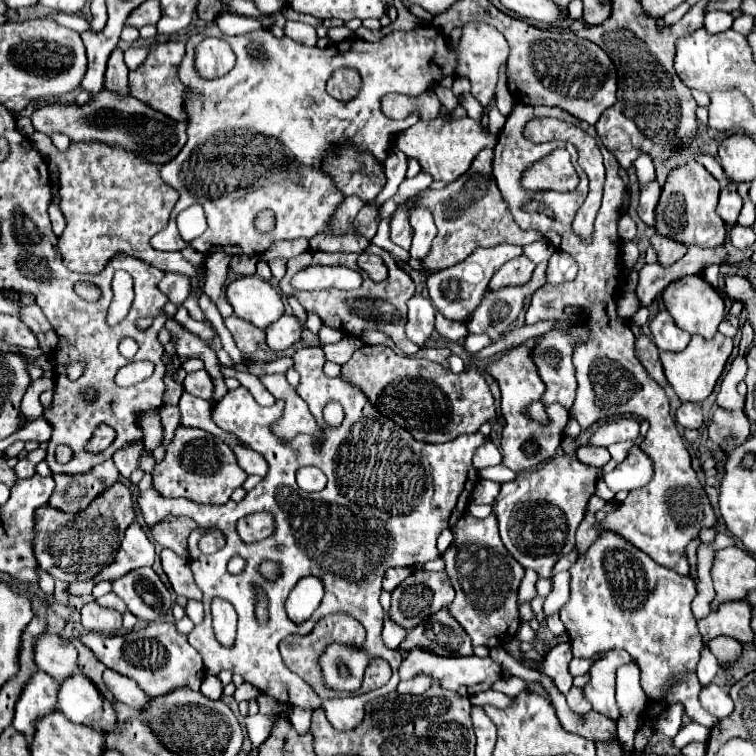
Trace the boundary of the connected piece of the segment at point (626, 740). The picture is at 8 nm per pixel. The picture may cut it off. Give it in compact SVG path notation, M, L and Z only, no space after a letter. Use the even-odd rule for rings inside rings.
M626 663L618 669L616 683L616 701L622 711L618 719L618 741L626 747L626 753L634 751L634 733L638 729L640 715L646 709L646 693L640 685L640 667L638 663Z

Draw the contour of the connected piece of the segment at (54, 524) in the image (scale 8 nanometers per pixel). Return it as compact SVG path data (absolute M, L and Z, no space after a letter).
M120 481L104 491L100 497L96 497L86 509L74 515L44 505L34 513L32 547L36 561L54 579L60 579L64 583L90 579L114 561L122 541L122 533L126 531L126 527L132 525L134 517L136 515L132 509L130 491Z

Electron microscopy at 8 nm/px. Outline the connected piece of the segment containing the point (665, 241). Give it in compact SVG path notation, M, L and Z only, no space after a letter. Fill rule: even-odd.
M654 233L650 241L652 241L652 247L658 251L658 263L662 263L664 267L672 265L680 257L684 257L684 253L688 249L686 245L678 245L678 241L670 241L668 237L662 237L660 233Z

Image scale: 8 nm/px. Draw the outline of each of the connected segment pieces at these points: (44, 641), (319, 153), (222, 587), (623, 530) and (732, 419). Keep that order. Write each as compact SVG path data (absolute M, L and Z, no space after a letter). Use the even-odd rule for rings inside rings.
M44 633L36 641L36 665L54 677L58 683L66 681L66 677L72 677L78 673L78 651L76 647L52 633Z
M470 23L464 25L464 33L458 47L450 47L444 39L444 35L430 25L418 27L414 31L392 31L384 39L376 43L368 43L364 39L354 37L352 41L340 41L338 45L328 45L326 49L318 47L306 47L290 37L274 37L268 29L258 29L248 35L234 35L228 37L220 33L216 25L208 25L202 33L192 35L186 43L186 57L180 65L180 81L192 89L192 97L186 101L186 113L188 113L188 143L182 147L182 151L166 165L162 165L162 179L178 189L180 199L176 203L176 209L170 215L170 223L158 231L150 240L151 246L160 251L182 251L186 245L192 245L202 255L210 255L216 251L226 251L230 255L262 255L266 251L266 235L260 235L254 227L254 217L262 209L274 209L276 213L276 227L272 233L272 239L312 239L318 233L332 233L330 219L334 217L338 205L342 205L344 197L336 189L332 177L328 173L322 173L322 161L330 147L340 143L352 143L358 151L368 151L374 155L376 161L384 163L388 157L388 151L392 147L394 137L402 131L412 127L420 115L410 113L402 121L388 119L382 109L380 101L388 93L400 93L408 97L420 97L430 81L440 81L446 75L458 73L458 61L460 61L460 75L468 77L471 83L470 93L482 103L482 107L488 107L494 99L496 83L498 83L498 69L508 59L508 45L504 35L486 25L486 23ZM206 37L220 37L230 43L232 51L236 53L236 65L234 69L220 77L220 79L204 79L196 73L194 67L194 49L196 45ZM254 41L264 47L264 51L270 55L270 61L266 65L250 61L250 55L246 51L248 43ZM340 67L354 67L362 75L362 89L354 101L338 101L326 93L326 81L330 75ZM200 203L206 211L208 229L194 239L192 243L184 243L176 229L176 215L194 205Z
M298 349L294 353L294 361L294 369L300 373L300 385L296 393L308 403L318 425L324 429L322 451L316 451L314 445L310 445L310 437L296 437L292 445L278 443L270 431L270 425L282 417L284 401L262 407L256 403L252 393L240 385L238 389L228 391L226 397L214 405L212 421L220 429L232 433L238 443L258 451L266 459L268 473L260 485L248 491L246 497L234 505L232 501L224 505L198 505L188 499L166 499L156 489L148 489L138 493L138 509L148 527L154 527L166 517L190 517L198 525L198 529L194 529L188 537L188 551L196 585L204 593L202 603L206 617L192 629L188 641L202 655L204 669L212 675L228 669L242 675L244 681L252 683L258 691L274 697L280 703L314 711L320 707L320 697L314 693L314 689L310 689L310 685L306 685L306 681L302 681L302 677L290 673L290 669L282 665L282 657L278 657L278 641L290 633L310 633L310 629L314 629L314 625L330 613L350 613L350 617L358 617L358 621L362 621L366 629L366 641L361 647L337 642L326 647L322 661L318 661L322 665L324 685L334 691L354 693L362 685L368 663L374 657L382 657L384 661L390 661L394 677L380 691L382 695L396 691L400 681L398 667L402 663L402 653L388 649L382 641L384 619L380 585L384 571L388 567L412 567L416 563L426 563L440 557L436 539L442 529L454 525L464 515L478 481L478 471L472 465L472 457L476 447L484 443L484 435L476 431L472 435L460 435L442 445L420 443L406 429L378 413L370 401L366 401L366 395L356 389L356 385L350 385L342 375L332 379L326 377L322 371L326 363L322 349ZM330 399L340 401L344 407L344 421L338 427L326 425L322 417L322 409ZM306 465L320 467L328 477L328 485L320 493L306 493L298 489L294 475L298 467ZM264 509L276 515L276 533L260 543L244 543L236 533L236 521L248 513ZM374 521L380 523L378 533L374 531ZM212 525L226 535L226 547L214 555L204 555L198 549L198 539L200 533ZM232 555L246 559L246 567L240 575L230 575L226 571L226 563ZM264 559L278 561L284 569L284 573L272 583L268 583L256 569ZM308 575L318 577L326 593L310 621L296 625L286 617L284 601L292 587ZM256 589L262 589L268 599L266 625L256 621ZM214 597L232 601L238 613L238 635L232 649L220 647L220 643L214 641L210 615L210 601ZM340 661L346 661L350 677L342 677L338 673Z
M516 103L514 109L512 109L512 113L510 113L508 119L506 119L506 125L504 125L504 129L500 131L498 143L496 143L496 147L494 147L494 178L498 189L500 189L500 193L502 193L502 197L504 197L504 201L506 201L506 205L508 205L508 209L510 209L510 213L512 213L512 217L514 217L514 221L518 223L518 227L524 230L533 229L534 231L540 231L544 237L550 237L552 243L554 243L560 251L570 253L570 255L576 259L578 267L580 267L574 281L568 281L560 285L549 285L549 283L546 283L544 287L540 287L540 289L532 295L530 307L528 307L528 311L526 311L526 325L532 325L532 323L544 321L544 319L560 319L562 323L560 323L558 329L562 329L562 331L568 331L572 325L578 325L578 323L584 323L584 325L590 329L590 341L584 343L584 345L580 345L580 347L576 349L576 353L574 353L574 367L576 367L578 391L576 391L576 401L574 401L574 405L572 405L572 409L570 409L570 417L574 417L574 419L582 425L582 429L590 427L592 423L596 423L596 421L600 421L600 419L608 419L608 415L614 415L614 405L618 405L618 413L620 413L620 405L622 405L622 413L636 413L636 415L644 417L646 421L650 421L650 431L648 431L648 435L644 437L644 443L640 443L640 447L642 447L642 451L644 451L646 455L650 455L650 459L652 459L652 463L654 463L654 477L652 477L652 481L650 481L648 485L640 487L640 489L630 491L630 495L626 497L626 501L624 501L614 513L610 513L600 527L594 525L594 513L586 513L582 525L578 527L578 551L580 551L580 553L586 553L586 549L594 543L594 539L600 535L600 531L602 531L602 529L610 529L610 531L616 531L618 535L622 535L624 539L628 539L632 545L636 545L636 547L642 549L644 553L648 553L658 565L664 565L664 567L668 567L668 569L672 569L672 571L676 571L676 573L680 573L680 575L688 575L688 573L690 573L690 565L688 565L688 559L686 559L686 545L688 545L692 539L698 537L700 529L704 529L704 527L718 527L718 519L716 519L716 513L714 513L714 509L712 509L712 505L710 505L710 501L708 501L708 495L706 495L702 483L700 483L698 477L696 477L696 471L694 471L692 465L690 465L690 453L688 453L688 449L686 449L686 445L684 445L684 441L682 441L682 437L680 437L680 433L678 433L678 427L676 427L676 423L674 423L674 419L672 419L672 415L670 415L670 403L668 403L666 391L646 373L644 365L636 359L636 355L634 355L634 341L636 341L636 339L634 339L628 323L616 315L616 303L618 303L618 299L620 299L620 273L622 273L618 219L620 219L620 215L624 213L622 203L624 203L624 199L628 197L626 185L624 185L624 181L618 177L620 165L618 165L616 157L606 151L606 147L600 147L600 149L602 149L602 155L604 155L604 165L606 165L606 185L604 185L604 197L602 197L602 205L600 205L600 211L598 211L596 221L594 221L594 233L592 233L590 241L582 241L582 239L580 239L578 235L574 235L574 231L572 231L574 215L576 215L576 211L580 209L580 205L584 203L584 199L586 199L586 195L588 195L588 177L586 177L586 173L580 169L580 165L576 163L576 147L574 147L572 143L566 143L566 151L572 155L572 163L574 163L574 167L576 167L576 171L578 171L578 177L580 177L580 185L578 185L578 189L576 189L574 193L558 193L558 191L536 191L536 193L534 193L534 191L526 191L526 189L522 187L522 183L520 183L520 181L522 181L522 173L524 173L526 169L530 169L536 161L540 161L540 157L544 157L544 143L540 143L540 145L530 143L530 141L522 135L524 125L526 125L534 115L550 115L550 117L556 117L556 119L558 119L558 117L564 119L564 115L560 115L560 113L564 113L564 111L558 109L558 107L522 105L522 103ZM526 199L544 201L544 203L548 205L548 209L552 211L554 217L546 217L546 215L538 215L538 213L536 213L536 215L526 215L526 213L522 211L522 207L520 207L522 201L526 201ZM568 305L584 307L586 313L580 315L580 317L568 317L568 315L562 313L564 307L568 307ZM672 495L674 495L674 515L672 515L672 511L670 511L670 499L672 499Z
M716 409L714 417L712 417L712 425L708 427L710 431L710 439L714 443L722 443L726 439L734 439L736 445L740 445L740 441L746 441L750 435L750 421L742 411L726 411L726 409Z

